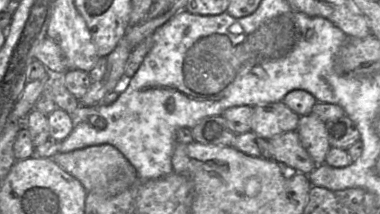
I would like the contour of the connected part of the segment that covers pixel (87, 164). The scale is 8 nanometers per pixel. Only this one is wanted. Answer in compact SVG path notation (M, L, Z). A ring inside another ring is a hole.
M98 144L70 152L57 152L51 159L78 179L87 191L114 196L134 185L138 172L131 162L111 144Z

